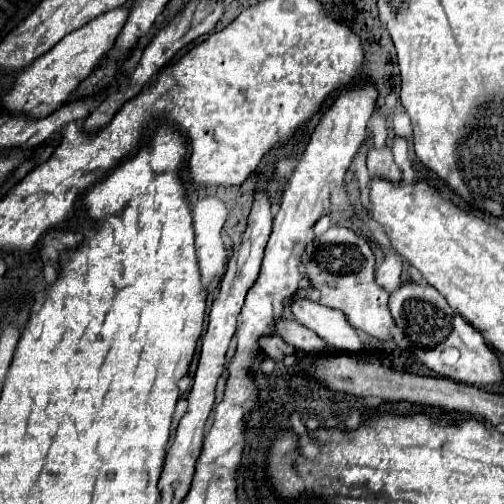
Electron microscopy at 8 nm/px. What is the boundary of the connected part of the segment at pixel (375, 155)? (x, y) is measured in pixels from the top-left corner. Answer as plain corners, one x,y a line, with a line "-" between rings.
371,147
367,151
367,169
371,177
387,177
391,181
401,181
401,169
393,161
389,147
383,149

